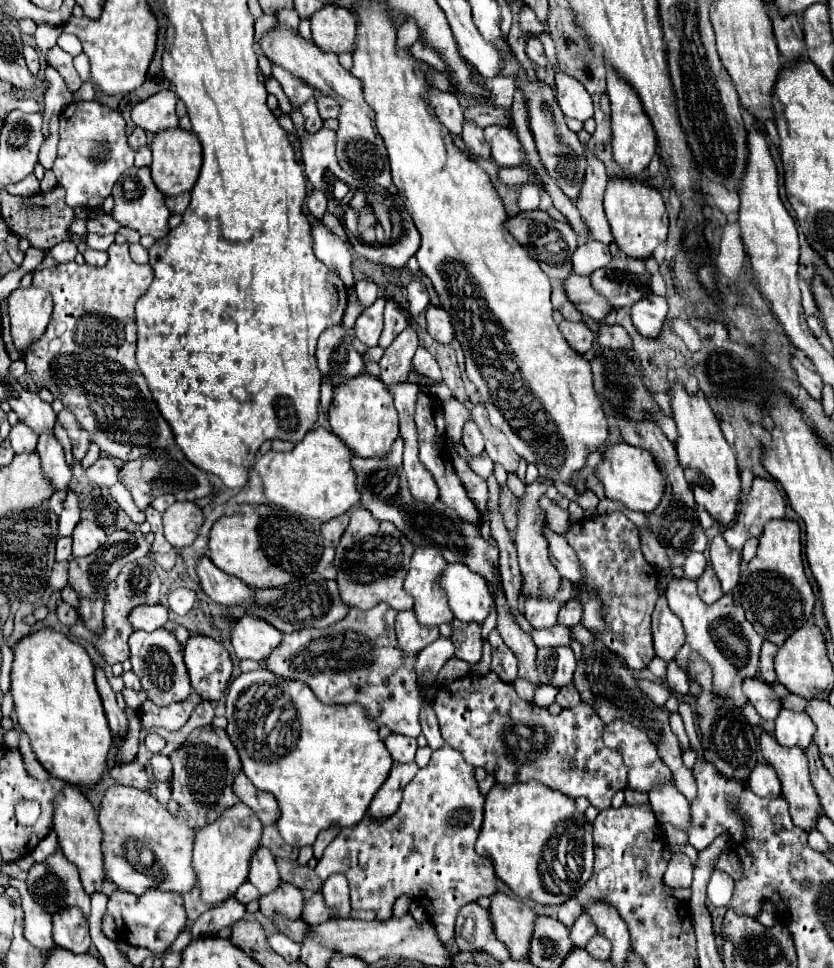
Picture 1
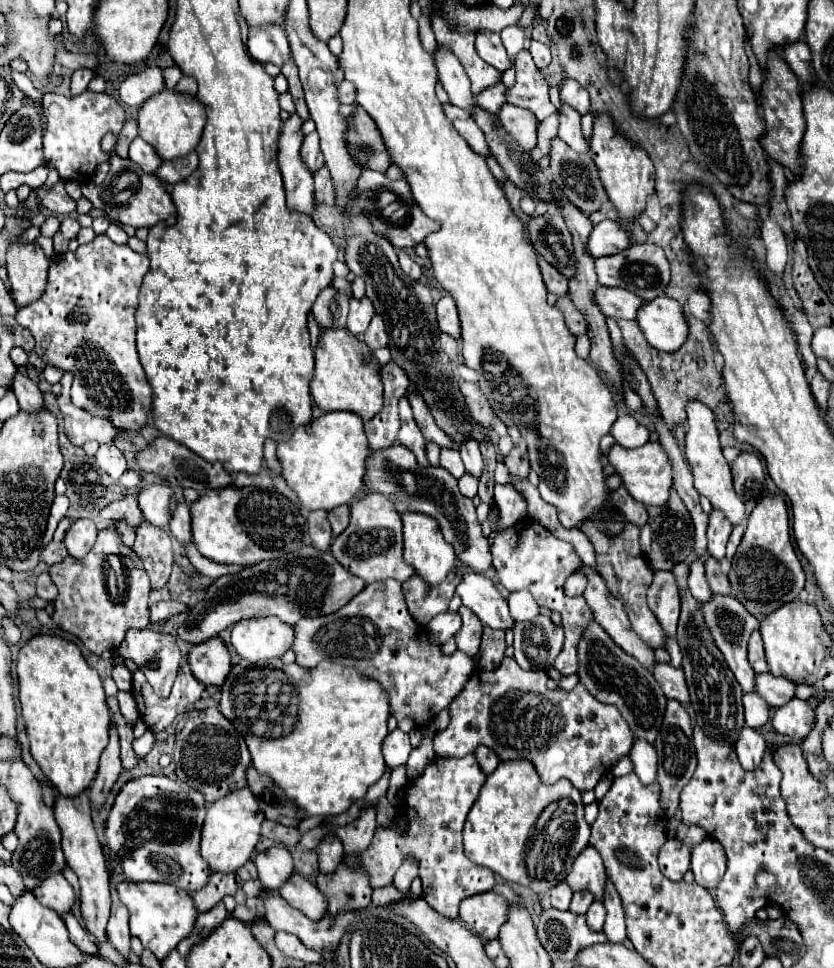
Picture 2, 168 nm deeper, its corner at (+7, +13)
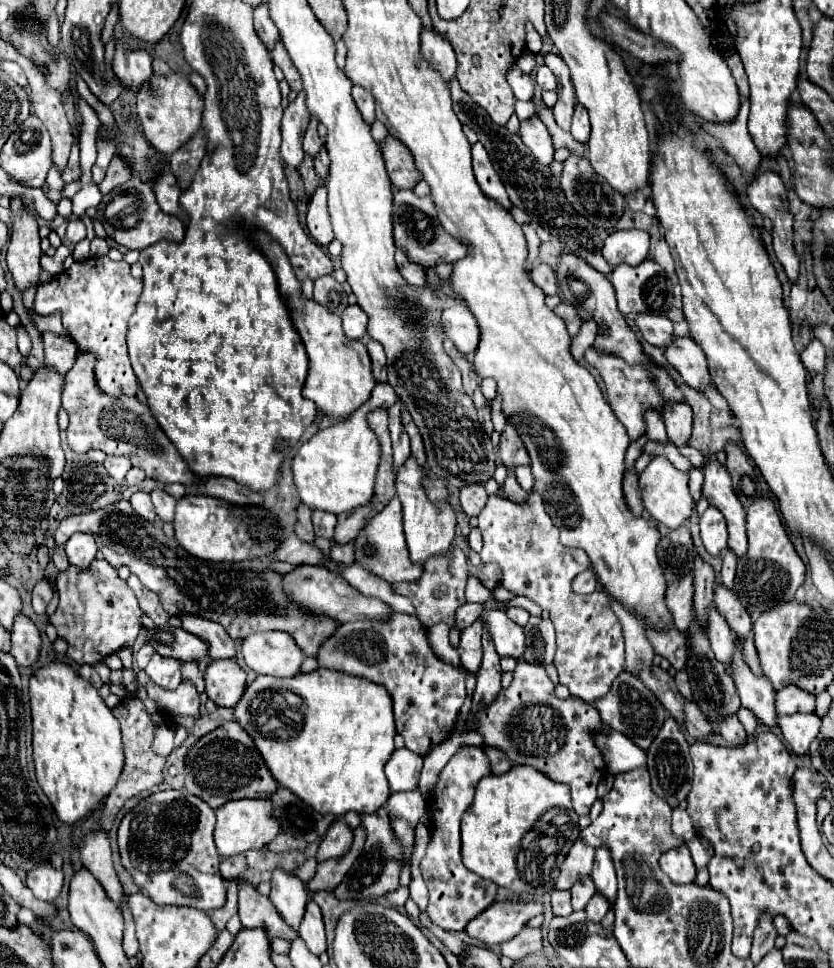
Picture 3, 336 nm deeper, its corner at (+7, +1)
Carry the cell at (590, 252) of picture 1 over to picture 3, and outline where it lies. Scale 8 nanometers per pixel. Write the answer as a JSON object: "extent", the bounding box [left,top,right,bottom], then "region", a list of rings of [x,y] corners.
{"extent":[603,230,649,266],"region":[[[619,230],[605,238],[603,258],[611,264],[631,264],[637,266],[647,258],[649,234],[645,230]]]}

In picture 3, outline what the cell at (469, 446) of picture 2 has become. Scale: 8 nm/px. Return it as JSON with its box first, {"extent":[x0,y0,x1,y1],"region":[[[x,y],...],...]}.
{"extent":[459,484,487,516],"region":[[[483,484],[463,486],[459,498],[461,498],[463,510],[465,510],[469,516],[477,516],[477,514],[481,512],[481,508],[485,506],[485,502],[487,502],[487,494],[485,494]]]}

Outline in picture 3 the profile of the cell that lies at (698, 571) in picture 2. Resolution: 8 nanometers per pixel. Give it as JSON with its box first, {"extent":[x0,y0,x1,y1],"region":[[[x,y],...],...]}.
{"extent":[707,608,735,670],"region":[[[715,608],[707,610],[707,634],[709,634],[711,648],[717,654],[717,660],[721,660],[725,668],[731,670],[729,660],[735,646],[735,634],[729,630],[727,622],[721,618],[721,614]]]}

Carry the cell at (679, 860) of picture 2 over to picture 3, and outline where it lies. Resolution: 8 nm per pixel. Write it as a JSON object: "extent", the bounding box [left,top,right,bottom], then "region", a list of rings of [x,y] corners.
{"extent":[659,844,697,884],"region":[[[685,844],[679,848],[667,850],[661,856],[659,864],[673,884],[691,884],[695,880],[697,870],[693,866],[693,860],[689,858],[689,848]]]}

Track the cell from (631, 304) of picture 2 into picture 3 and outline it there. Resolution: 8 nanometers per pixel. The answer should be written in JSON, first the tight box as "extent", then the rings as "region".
{"extent":[635,314,673,346],"region":[[[637,314],[635,324],[637,324],[637,330],[641,332],[641,336],[649,344],[667,346],[671,342],[673,324],[671,324],[669,318],[657,316],[657,314]]]}

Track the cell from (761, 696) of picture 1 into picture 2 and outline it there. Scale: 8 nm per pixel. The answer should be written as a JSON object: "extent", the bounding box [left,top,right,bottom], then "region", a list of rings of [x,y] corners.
{"extent":[757,672,795,708],"region":[[[771,672],[759,674],[757,676],[757,694],[767,700],[769,706],[779,708],[787,704],[795,696],[795,682],[783,678],[783,676],[773,676]]]}

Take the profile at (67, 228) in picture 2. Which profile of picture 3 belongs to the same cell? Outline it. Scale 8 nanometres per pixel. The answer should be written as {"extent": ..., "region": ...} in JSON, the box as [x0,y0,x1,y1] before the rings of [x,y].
{"extent":[67,218,85,244],"region":[[[79,218],[77,220],[71,220],[69,226],[67,226],[67,240],[73,242],[73,244],[77,244],[83,238],[85,238],[85,226],[83,226],[83,222]]]}

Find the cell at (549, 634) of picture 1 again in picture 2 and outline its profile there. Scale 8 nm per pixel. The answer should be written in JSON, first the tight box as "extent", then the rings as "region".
{"extent":[507,590,539,622],"region":[[[519,590],[519,592],[509,594],[507,602],[509,602],[509,610],[517,622],[525,622],[525,620],[539,616],[539,606],[535,604],[533,596],[527,590]]]}

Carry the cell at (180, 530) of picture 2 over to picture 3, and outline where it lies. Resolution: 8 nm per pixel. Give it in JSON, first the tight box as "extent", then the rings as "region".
{"extent":[151,490,177,522],"region":[[[153,490],[151,498],[153,498],[153,506],[155,506],[159,520],[161,522],[173,522],[177,500],[173,496],[169,496],[165,490]]]}

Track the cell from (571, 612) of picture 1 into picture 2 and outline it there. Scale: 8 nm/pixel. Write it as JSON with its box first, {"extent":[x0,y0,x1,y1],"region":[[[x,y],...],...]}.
{"extent":[565,572,587,596],"region":[[[575,572],[565,582],[565,594],[569,594],[569,596],[581,596],[583,590],[585,590],[585,586],[587,586],[585,574],[583,572]]]}

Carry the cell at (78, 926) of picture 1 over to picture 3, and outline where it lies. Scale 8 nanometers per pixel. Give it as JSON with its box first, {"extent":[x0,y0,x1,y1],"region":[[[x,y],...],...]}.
{"extent":[25,864,63,902],"region":[[[43,864],[37,866],[33,872],[29,872],[25,882],[37,900],[53,902],[61,894],[63,872],[55,870],[51,864]]]}

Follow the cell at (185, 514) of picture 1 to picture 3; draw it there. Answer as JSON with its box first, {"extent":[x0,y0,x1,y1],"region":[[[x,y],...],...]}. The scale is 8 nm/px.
{"extent":[129,492,157,522],"region":[[[135,492],[129,502],[131,502],[133,510],[135,510],[141,518],[145,518],[147,522],[157,522],[157,514],[155,514],[155,510],[153,510],[153,506],[151,506],[151,496],[149,496],[147,492]]]}

